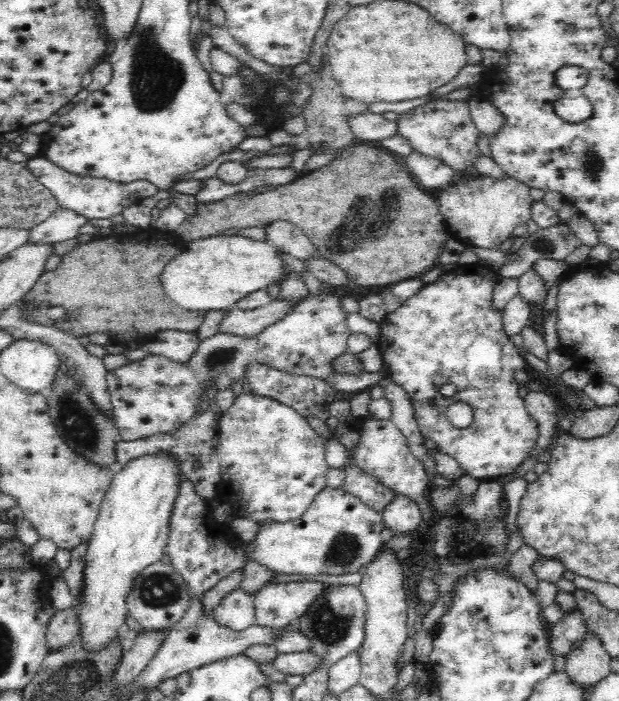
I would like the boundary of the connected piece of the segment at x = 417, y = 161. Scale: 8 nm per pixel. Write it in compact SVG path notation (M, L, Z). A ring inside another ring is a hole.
M412 151L406 157L406 166L408 166L409 173L416 175L416 180L419 180L419 184L424 186L426 190L438 190L440 192L440 190L447 189L453 184L454 170L440 159Z

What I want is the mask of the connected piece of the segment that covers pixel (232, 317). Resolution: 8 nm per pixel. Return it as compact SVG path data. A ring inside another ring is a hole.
M306 297L298 301L286 301L278 298L271 301L267 306L250 311L242 311L233 307L230 313L224 317L220 325L220 332L252 338L272 323L278 322L290 312L294 312L304 300Z

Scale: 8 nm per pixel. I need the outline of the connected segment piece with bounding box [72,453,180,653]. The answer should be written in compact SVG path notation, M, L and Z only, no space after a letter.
M146 455L132 459L118 470L112 479L108 492L102 501L97 522L88 540L87 552L84 555L84 570L82 570L82 590L74 600L74 611L78 615L78 636L82 647L90 653L105 649L120 632L131 623L127 596L132 594L136 578L152 563L161 562L165 554L168 540L168 522L171 518L172 504L178 496L178 465L170 455Z

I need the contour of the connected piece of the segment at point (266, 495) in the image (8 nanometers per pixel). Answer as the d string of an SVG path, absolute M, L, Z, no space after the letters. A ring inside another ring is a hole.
M248 389L221 415L217 427L216 452L221 478L217 495L231 505L235 517L248 517L257 522L274 519L280 523L299 518L314 496L327 486L326 474L330 466L325 459L325 440L294 409Z

